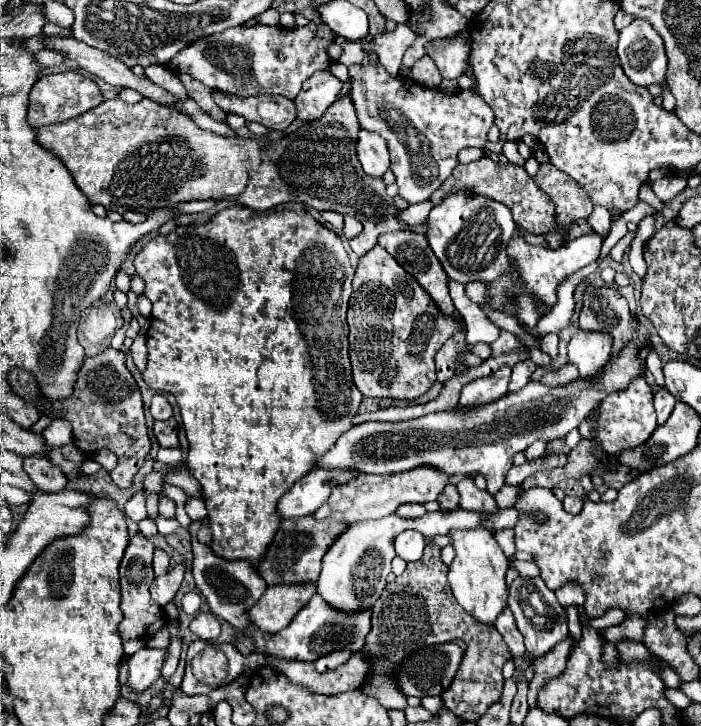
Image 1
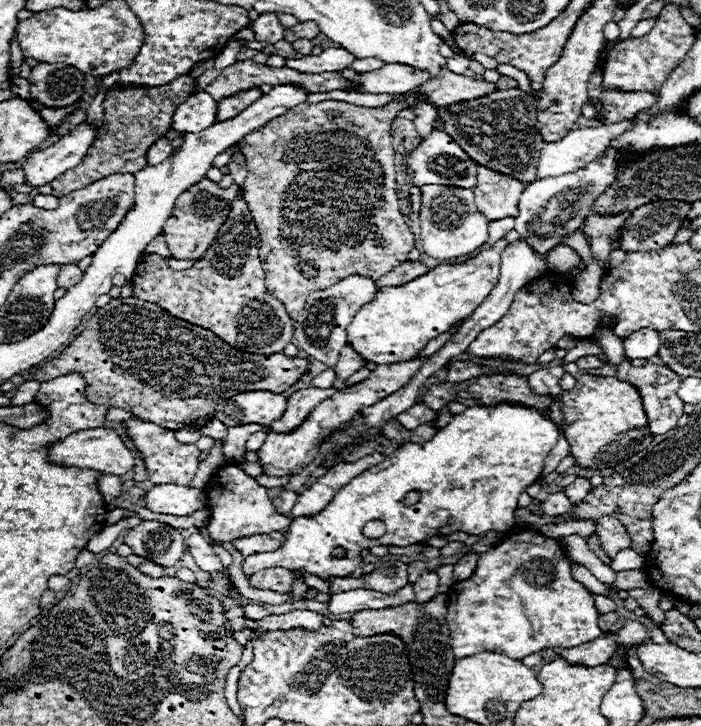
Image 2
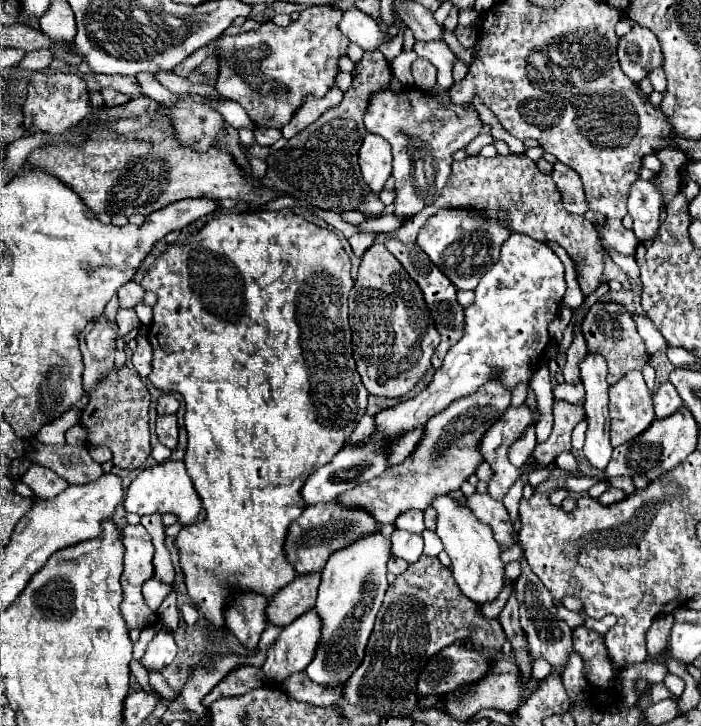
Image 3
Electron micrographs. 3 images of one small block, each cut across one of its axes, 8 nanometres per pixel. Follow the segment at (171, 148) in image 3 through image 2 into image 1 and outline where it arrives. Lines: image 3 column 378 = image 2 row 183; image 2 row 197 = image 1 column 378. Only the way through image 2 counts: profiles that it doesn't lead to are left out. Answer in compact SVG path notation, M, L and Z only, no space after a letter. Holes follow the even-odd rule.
M344 94L342 98L338 98L326 112L322 118L314 120L314 122L308 122L304 124L302 128L298 128L294 134L290 134L288 138L280 138L280 140L272 140L270 144L262 144L260 140L246 140L246 138L224 138L224 136L218 136L214 132L206 132L206 130L200 130L188 116L180 114L176 108L170 108L166 104L158 104L154 100L148 100L148 98L142 98L140 102L136 104L126 104L122 100L106 100L102 102L100 106L96 106L94 110L88 110L86 114L74 118L74 120L68 120L66 124L62 126L46 126L46 128L40 128L38 134L36 134L36 142L52 152L56 158L62 160L62 164L66 164L68 172L72 174L76 186L80 188L80 192L84 192L84 196L90 200L90 204L102 204L106 210L112 210L112 212L118 212L118 214L124 214L128 210L134 210L134 212L142 212L142 214L150 214L152 210L158 210L158 208L166 208L168 204L176 204L176 202L184 202L184 200L234 200L238 202L240 206L248 206L248 208L254 208L254 210L268 210L272 206L278 206L278 204L284 204L284 202L302 202L310 208L316 208L316 210L334 210L334 212L340 212L340 214L350 214L350 216L356 216L362 224L364 224L364 230L350 240L350 248L358 254L358 256L364 256L378 240L380 234L384 232L390 232L390 230L402 230L408 226L400 224L396 220L396 214L398 210L394 208L392 204L392 198L386 194L386 186L382 180L374 180L366 174L362 174L362 168L358 164L358 158L356 158L356 136L360 132L360 124L358 124L358 118L356 118L356 110L354 110L354 104L352 104L352 98L348 94Z

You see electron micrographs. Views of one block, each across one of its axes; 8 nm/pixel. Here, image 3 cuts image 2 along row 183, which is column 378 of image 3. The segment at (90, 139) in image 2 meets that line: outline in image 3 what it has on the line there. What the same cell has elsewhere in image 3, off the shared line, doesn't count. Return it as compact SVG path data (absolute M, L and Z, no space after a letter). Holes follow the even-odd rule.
M350 8L344 12L338 28L344 36L348 36L354 44L358 44L364 52L376 52L382 44L392 40L386 32L380 30L380 26L362 10Z

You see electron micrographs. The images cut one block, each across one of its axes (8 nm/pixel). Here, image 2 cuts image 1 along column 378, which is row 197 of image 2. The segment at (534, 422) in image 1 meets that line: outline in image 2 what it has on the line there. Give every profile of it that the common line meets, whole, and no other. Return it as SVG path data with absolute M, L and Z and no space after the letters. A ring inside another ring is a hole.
M422 186L422 210L420 210L420 236L424 252L432 258L448 260L474 252L488 240L488 220L474 206L474 194L468 188L456 186Z

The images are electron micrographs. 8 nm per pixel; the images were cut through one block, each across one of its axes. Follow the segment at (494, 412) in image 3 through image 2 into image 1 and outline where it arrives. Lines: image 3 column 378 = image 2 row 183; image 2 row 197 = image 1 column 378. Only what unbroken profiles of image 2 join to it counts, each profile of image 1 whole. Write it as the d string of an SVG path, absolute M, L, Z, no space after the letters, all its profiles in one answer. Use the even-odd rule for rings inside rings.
M416 466L412 470L400 472L400 474L362 474L358 480L334 488L332 496L328 498L322 508L314 512L314 518L334 518L334 520L344 520L344 522L362 522L362 520L380 520L384 516L390 516L396 512L400 504L426 504L430 500L438 500L440 492L444 486L450 482L450 474L434 468L434 466Z

